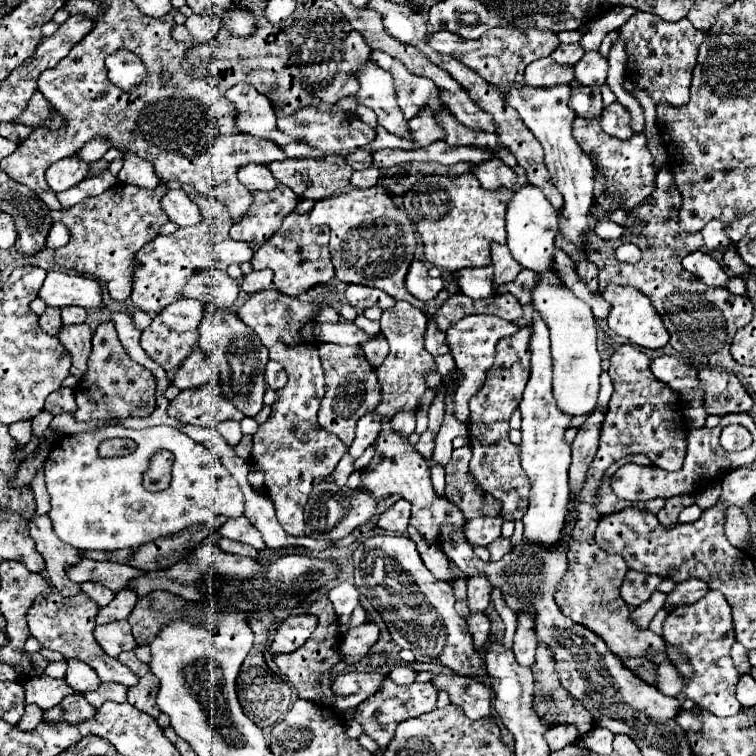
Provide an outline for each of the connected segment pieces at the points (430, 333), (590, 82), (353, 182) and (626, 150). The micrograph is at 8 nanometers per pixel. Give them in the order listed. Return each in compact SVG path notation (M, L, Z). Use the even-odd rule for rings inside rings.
M430 318L430 326L426 330L424 342L426 342L426 350L432 356L442 356L442 354L448 354L450 352L448 344L446 344L446 334L444 332L436 332L436 326L432 324L432 318Z
M586 52L580 62L574 66L576 80L582 86L602 86L606 82L606 72L608 72L608 60L598 52Z
M368 168L368 170L360 170L360 172L354 172L352 178L350 178L350 186L352 188L372 188L378 184L382 172L376 170L376 168Z
M576 118L572 124L572 136L580 144L580 148L590 156L596 172L594 172L594 204L590 208L590 214L594 220L608 220L612 210L624 208L624 210L634 210L636 206L646 200L654 188L654 178L656 172L652 168L652 156L646 146L646 136L642 132L634 132L628 140L618 140L612 138L604 132L600 132L598 120L590 118ZM620 200L622 204L616 204ZM614 204L614 208L612 208Z

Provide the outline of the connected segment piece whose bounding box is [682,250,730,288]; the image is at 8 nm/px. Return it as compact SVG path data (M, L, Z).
M700 250L688 254L688 256L682 260L682 266L684 266L684 270L688 270L694 278L698 278L700 282L704 282L706 286L726 288L728 282L730 282L730 276L722 270L722 266L720 266L710 254L704 254L704 252L700 252Z

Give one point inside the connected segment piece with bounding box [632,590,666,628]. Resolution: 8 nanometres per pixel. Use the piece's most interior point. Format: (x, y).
(645, 612)

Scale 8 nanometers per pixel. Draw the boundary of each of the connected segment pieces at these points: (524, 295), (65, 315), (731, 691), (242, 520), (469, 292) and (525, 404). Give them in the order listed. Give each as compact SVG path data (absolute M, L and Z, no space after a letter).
M524 268L524 270L516 276L516 280L514 280L512 284L506 284L506 286L510 286L510 288L514 290L516 300L520 300L520 304L524 306L524 304L530 304L530 302L532 302L532 290L534 290L534 286L538 284L538 280L540 280L540 276L538 276L536 272Z
M64 306L62 308L62 326L72 326L72 324L80 324L86 320L86 312L84 308L78 306Z
M708 592L694 604L670 608L662 638L668 646L676 648L694 670L684 684L684 696L688 700L720 718L734 716L742 710L740 702L736 700L736 684L740 674L730 660L730 648L734 644L732 608L720 592Z
M246 516L228 518L218 532L220 532L222 536L226 536L226 538L246 542L246 544L250 544L250 546L254 546L254 548L266 548L266 542L264 542L262 534L258 532L258 528L256 528Z
M484 266L484 268L468 268L468 270L444 274L444 278L448 282L458 284L458 288L466 296L472 296L472 298L484 298L484 296L490 296L490 292L494 292L492 276L490 276L490 266Z
M534 312L532 318L532 338L530 338L530 380L526 384L520 412L522 412L522 444L520 458L522 468L532 482L532 498L528 512L524 514L524 536L536 544L550 546L558 542L562 526L566 522L566 504L568 504L568 466L570 466L570 444L564 440L564 432L570 426L572 416L564 416L558 408L552 394L552 354L550 354L550 336L548 326L542 316Z

